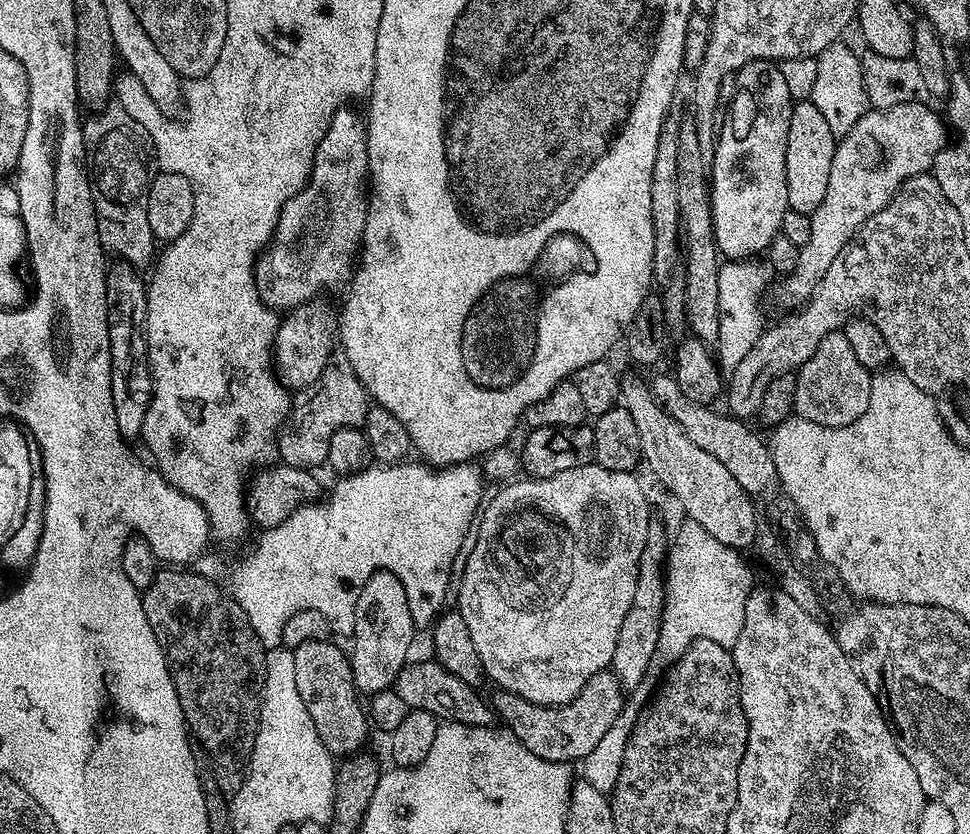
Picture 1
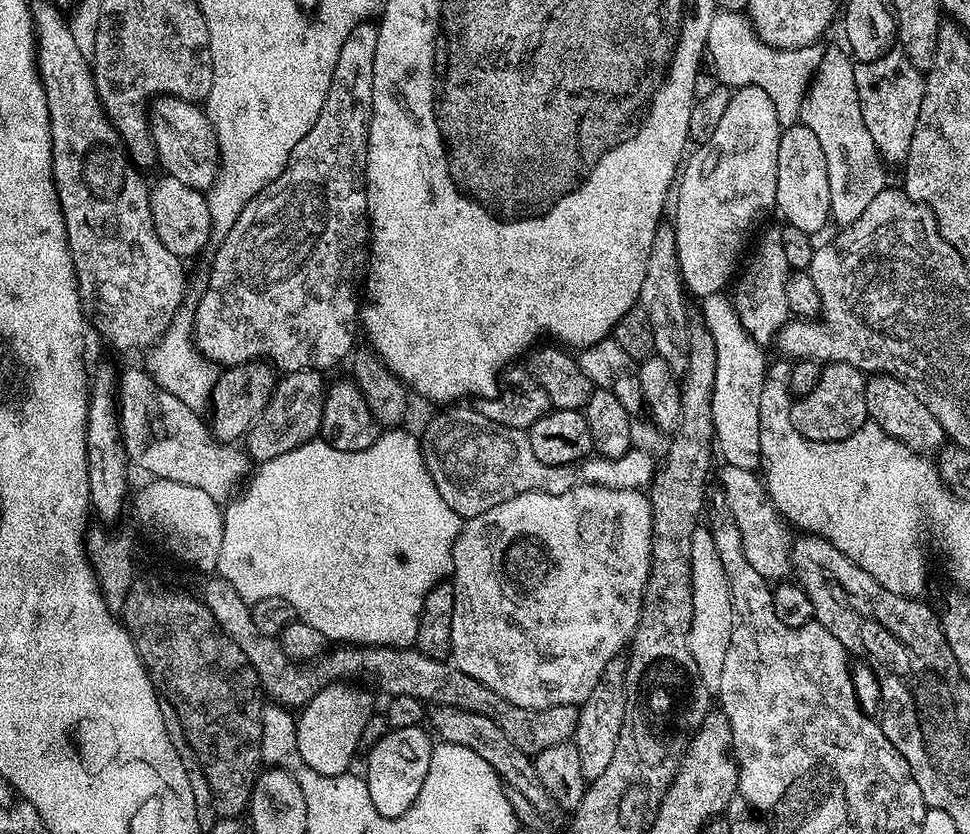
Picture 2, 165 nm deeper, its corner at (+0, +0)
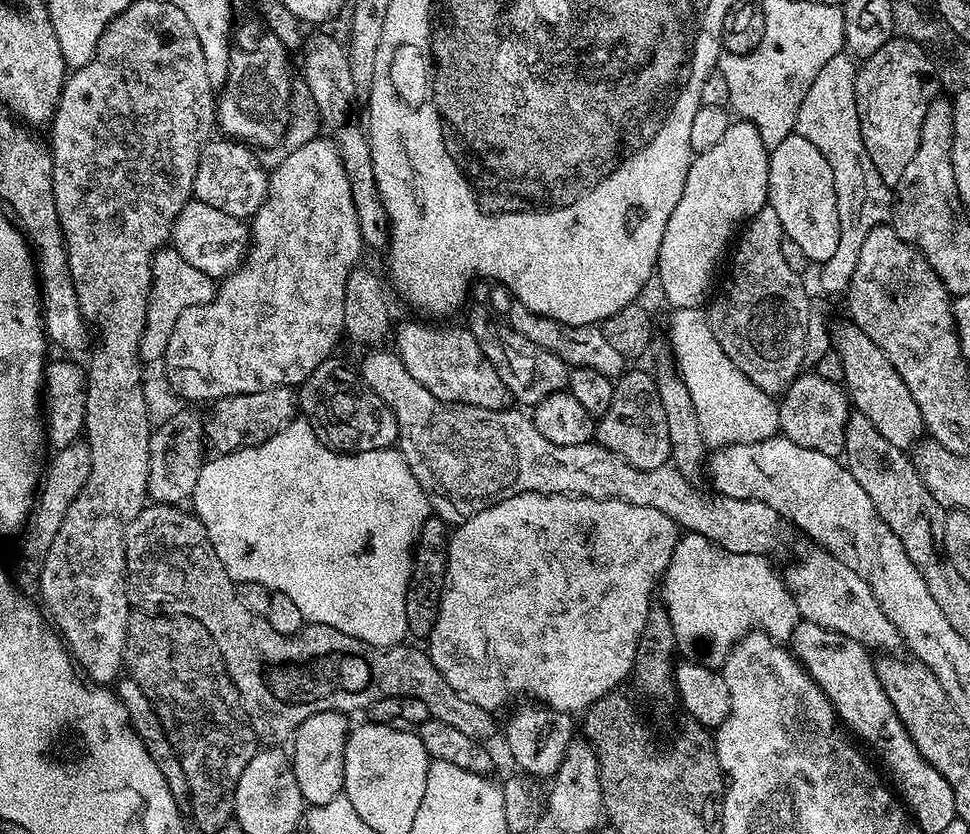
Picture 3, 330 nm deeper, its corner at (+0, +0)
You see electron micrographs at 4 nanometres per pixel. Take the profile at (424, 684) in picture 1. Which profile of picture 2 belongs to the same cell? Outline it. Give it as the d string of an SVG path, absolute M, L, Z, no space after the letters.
M433 707L426 716L427 723L432 723L431 731L445 744L454 746L466 746L466 750L474 750L474 754L486 758L490 766L500 776L505 785L514 787L525 798L530 806L541 814L548 814L553 811L554 805L550 794L546 794L546 786L542 786L542 778L538 778L538 770L533 757L527 756L510 738L506 738L502 726L498 722L490 722L482 714L474 714L470 710L458 710L457 708Z

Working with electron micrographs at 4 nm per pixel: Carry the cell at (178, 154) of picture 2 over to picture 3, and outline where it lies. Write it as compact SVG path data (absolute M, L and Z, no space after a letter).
M231 138L209 140L198 158L192 187L193 197L206 202L206 206L214 206L234 218L247 221L259 210L268 193L269 173L263 163L260 165L256 161L255 154L257 155L249 145Z

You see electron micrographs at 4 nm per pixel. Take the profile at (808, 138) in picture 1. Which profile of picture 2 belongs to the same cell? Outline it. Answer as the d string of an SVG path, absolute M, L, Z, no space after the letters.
M799 123L783 129L778 142L778 186L776 208L784 215L783 223L790 227L816 234L830 224L830 178L826 178L826 154L810 131L810 126Z

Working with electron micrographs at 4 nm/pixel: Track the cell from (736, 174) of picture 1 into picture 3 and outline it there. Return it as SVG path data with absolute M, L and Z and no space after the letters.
M737 119L714 146L699 153L688 167L682 198L678 198L678 206L674 206L670 222L666 222L666 234L662 234L655 271L673 309L699 308L705 303L713 287L712 275L720 259L723 256L725 259L726 249L733 243L738 229L768 204L769 151L762 146L754 125L749 120Z

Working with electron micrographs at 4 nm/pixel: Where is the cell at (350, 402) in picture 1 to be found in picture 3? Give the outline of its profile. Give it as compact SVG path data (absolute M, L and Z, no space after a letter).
M271 388L258 390L245 396L225 396L211 405L212 413L203 421L203 430L209 445L216 447L217 453L236 452L240 448L253 448L255 444L266 442L274 434L278 434L298 416L298 396L292 388Z

